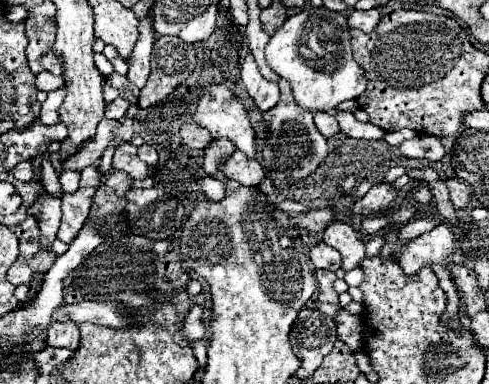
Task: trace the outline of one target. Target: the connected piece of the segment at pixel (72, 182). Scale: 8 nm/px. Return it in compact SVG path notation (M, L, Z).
M67 171L67 173L59 175L59 183L61 183L65 193L75 193L79 189L79 173Z

